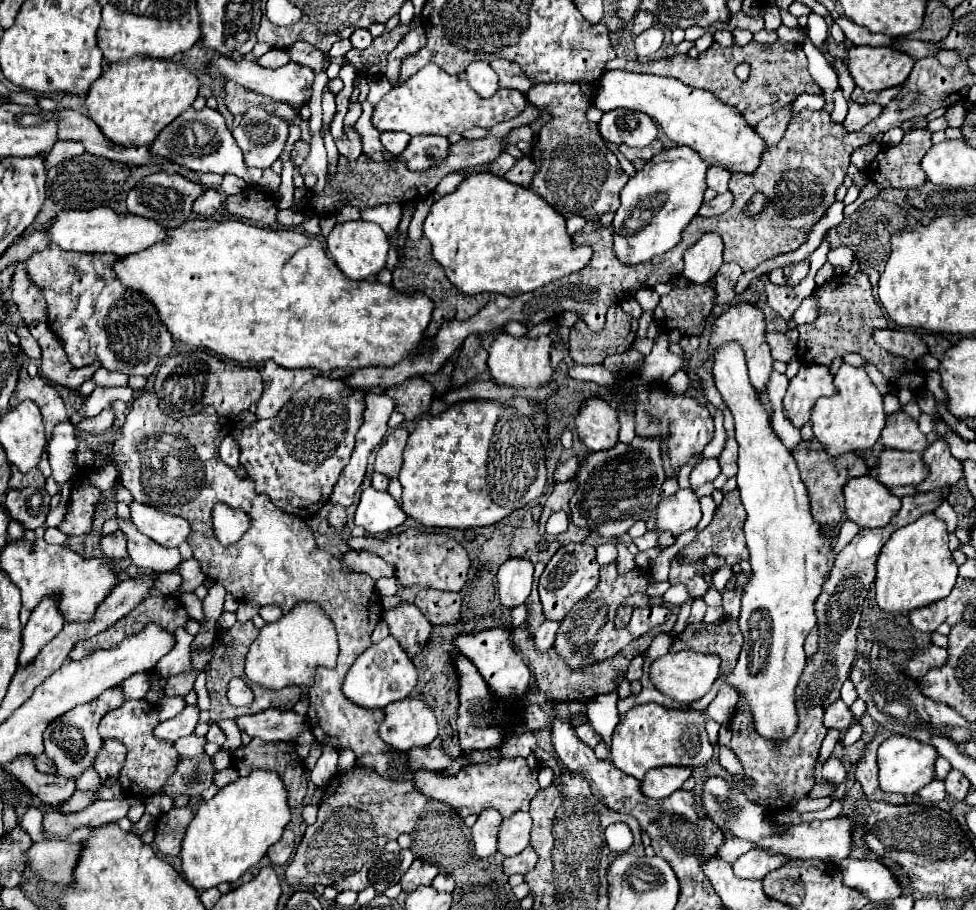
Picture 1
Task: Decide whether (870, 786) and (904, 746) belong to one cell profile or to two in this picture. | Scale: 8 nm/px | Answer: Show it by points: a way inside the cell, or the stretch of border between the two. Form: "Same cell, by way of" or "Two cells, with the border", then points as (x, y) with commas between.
Two cells, with the border (887, 735), (887, 739), (880, 745), (877, 752), (880, 787), (885, 792), (899, 793), (909, 798)

